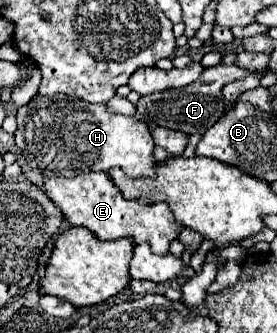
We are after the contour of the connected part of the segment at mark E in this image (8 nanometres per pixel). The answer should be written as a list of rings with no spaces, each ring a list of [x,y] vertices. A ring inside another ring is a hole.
[[[89,172],[75,178],[45,178],[45,192],[61,208],[71,226],[89,228],[99,240],[131,238],[133,244],[147,242],[153,254],[163,256],[169,254],[169,244],[179,240],[183,230],[183,224],[171,216],[167,204],[143,206],[137,200],[125,200],[105,172]]]

